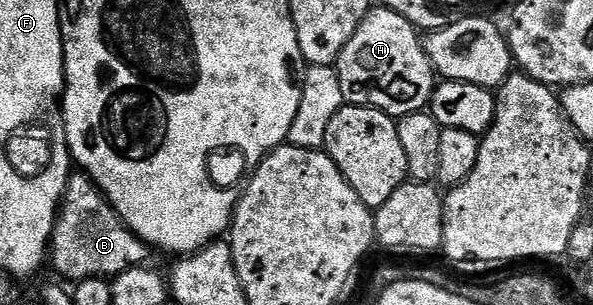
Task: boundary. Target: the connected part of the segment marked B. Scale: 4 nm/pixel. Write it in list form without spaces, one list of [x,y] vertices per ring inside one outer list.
[[[85,175],[71,176],[66,193],[54,220],[54,234],[50,236],[48,261],[70,283],[91,279],[113,279],[133,265],[145,265],[148,247],[126,228],[117,211],[106,202],[94,182]]]

